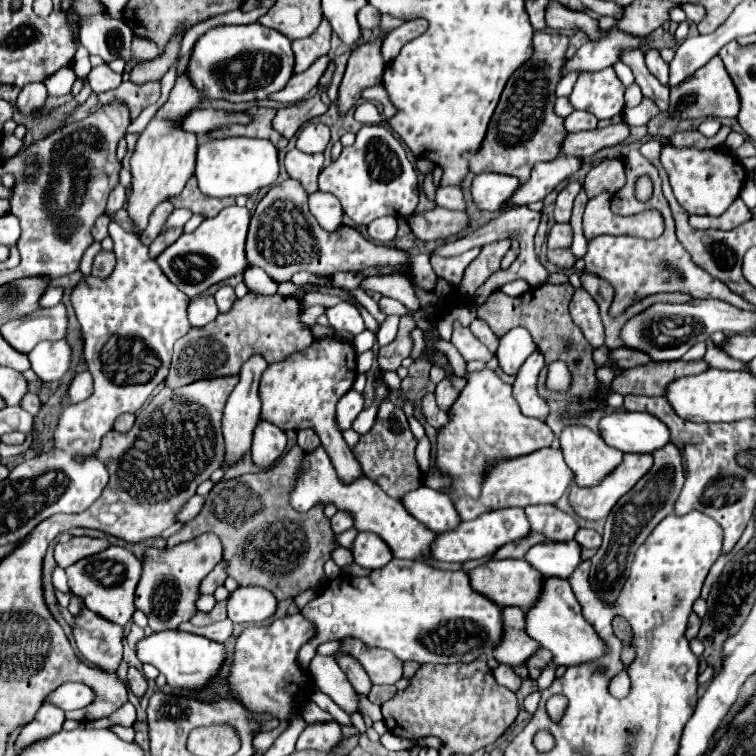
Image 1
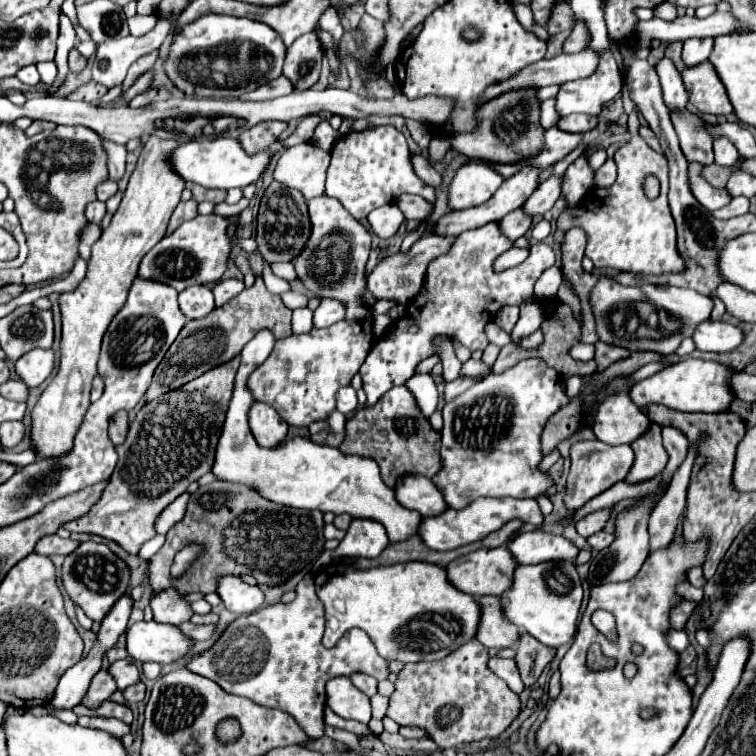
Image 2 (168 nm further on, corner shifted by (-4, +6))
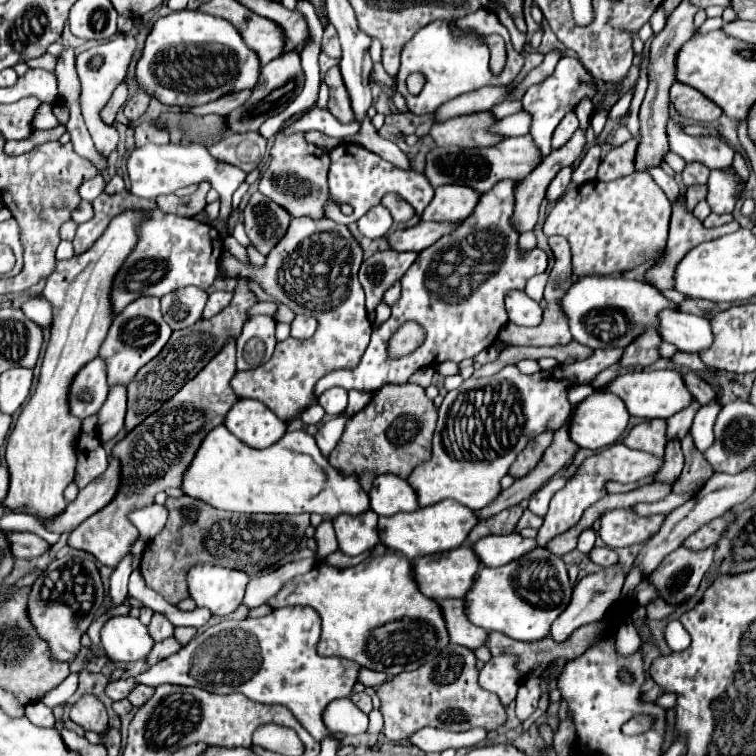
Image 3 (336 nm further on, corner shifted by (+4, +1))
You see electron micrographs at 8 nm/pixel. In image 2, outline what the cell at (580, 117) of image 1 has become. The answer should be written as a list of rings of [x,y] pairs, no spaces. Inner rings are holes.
[[[570,114],[556,122],[556,128],[572,134],[584,134],[594,126],[596,126],[596,116],[588,116],[588,114]]]

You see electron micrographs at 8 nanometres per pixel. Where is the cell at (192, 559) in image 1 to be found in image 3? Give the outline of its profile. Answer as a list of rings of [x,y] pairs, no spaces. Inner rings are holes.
[[[154,613],[152,621],[148,625],[148,631],[150,631],[154,641],[162,641],[174,633],[174,625],[162,613]]]

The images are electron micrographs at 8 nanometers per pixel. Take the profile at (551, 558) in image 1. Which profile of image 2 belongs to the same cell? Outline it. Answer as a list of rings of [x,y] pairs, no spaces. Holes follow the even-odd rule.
[[[542,528],[522,532],[506,544],[518,564],[538,564],[546,560],[574,560],[578,548],[564,536],[548,534]]]

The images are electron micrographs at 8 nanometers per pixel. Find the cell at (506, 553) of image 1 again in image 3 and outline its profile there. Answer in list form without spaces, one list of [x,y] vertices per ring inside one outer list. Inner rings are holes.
[[[672,441],[670,445],[666,445],[664,463],[654,473],[654,481],[656,483],[672,483],[682,473],[682,467],[684,467],[684,455],[682,455],[682,449],[680,449],[680,443]]]

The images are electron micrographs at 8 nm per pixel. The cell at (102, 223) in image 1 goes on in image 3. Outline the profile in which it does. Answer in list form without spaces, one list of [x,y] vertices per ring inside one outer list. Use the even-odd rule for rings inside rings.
[[[82,201],[80,205],[78,205],[78,209],[72,213],[72,219],[80,225],[80,223],[86,223],[86,221],[90,221],[92,219],[92,215],[94,215],[94,209],[92,209],[92,203],[88,203],[88,201]]]

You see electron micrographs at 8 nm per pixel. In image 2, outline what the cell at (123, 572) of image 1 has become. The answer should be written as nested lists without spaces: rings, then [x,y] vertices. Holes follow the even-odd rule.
[[[82,542],[70,556],[64,558],[62,564],[62,584],[68,592],[70,600],[84,610],[84,614],[96,622],[102,620],[102,614],[110,610],[110,606],[126,592],[130,582],[128,566],[108,550],[106,544]]]

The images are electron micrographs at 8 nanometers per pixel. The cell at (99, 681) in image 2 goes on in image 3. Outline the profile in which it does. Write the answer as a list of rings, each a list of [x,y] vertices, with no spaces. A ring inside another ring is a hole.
[[[306,605],[274,609],[270,615],[258,619],[224,619],[196,635],[178,653],[158,661],[136,679],[110,681],[104,691],[112,701],[128,697],[130,687],[136,683],[150,687],[158,687],[162,683],[192,685],[218,695],[242,693],[258,703],[284,705],[302,723],[302,727],[320,741],[330,735],[322,723],[324,707],[332,699],[348,697],[362,669],[350,659],[320,657],[316,650],[320,633],[320,615]]]

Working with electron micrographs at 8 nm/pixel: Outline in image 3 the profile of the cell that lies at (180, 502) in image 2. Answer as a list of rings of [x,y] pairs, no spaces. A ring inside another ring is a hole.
[[[152,505],[144,507],[140,511],[130,513],[130,521],[136,525],[136,529],[142,535],[144,543],[150,543],[166,525],[168,521],[168,509],[164,505]]]

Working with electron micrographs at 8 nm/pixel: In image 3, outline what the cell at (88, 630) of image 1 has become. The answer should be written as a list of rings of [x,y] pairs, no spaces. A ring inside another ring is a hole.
[[[138,685],[138,687],[134,687],[132,691],[130,691],[130,695],[128,695],[128,701],[134,705],[134,707],[140,707],[140,705],[144,705],[146,703],[146,699],[150,697],[154,693],[154,687],[148,687],[148,685]]]

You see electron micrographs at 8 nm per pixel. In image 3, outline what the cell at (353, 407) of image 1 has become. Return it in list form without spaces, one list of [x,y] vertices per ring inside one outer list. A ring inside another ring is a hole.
[[[334,387],[334,389],[328,389],[324,391],[320,397],[318,397],[318,403],[324,407],[324,411],[328,415],[342,415],[342,411],[346,409],[348,405],[348,393],[340,387]]]

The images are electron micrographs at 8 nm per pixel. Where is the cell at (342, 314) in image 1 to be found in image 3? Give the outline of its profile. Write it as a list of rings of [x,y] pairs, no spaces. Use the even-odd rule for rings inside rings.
[[[296,315],[296,319],[292,321],[292,337],[296,339],[308,339],[314,335],[318,327],[318,321],[314,317],[306,317],[306,315]]]

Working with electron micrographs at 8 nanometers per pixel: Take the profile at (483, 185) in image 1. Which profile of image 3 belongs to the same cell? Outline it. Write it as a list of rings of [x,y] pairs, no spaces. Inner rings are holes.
[[[442,185],[434,191],[432,203],[426,207],[422,221],[458,221],[466,219],[478,205],[480,193],[464,185]]]

